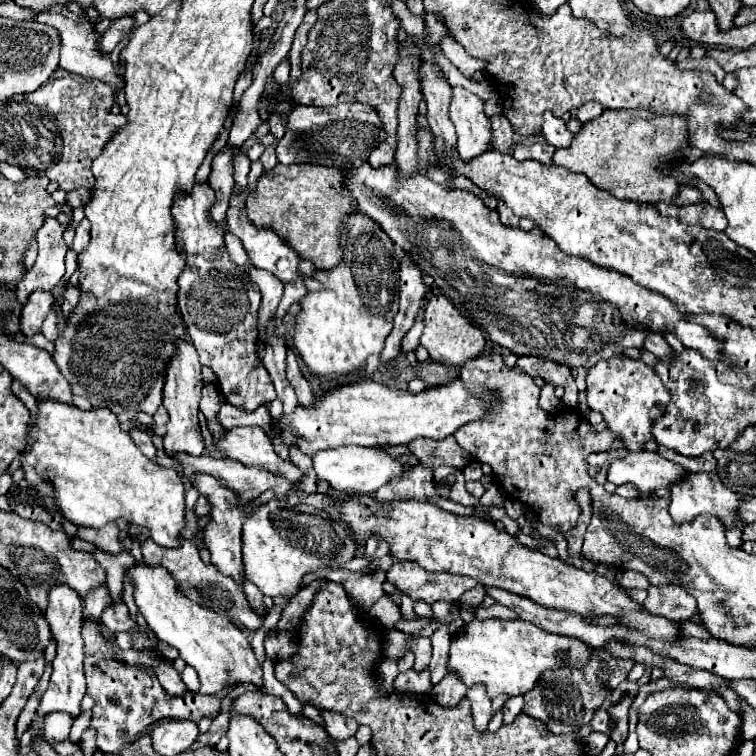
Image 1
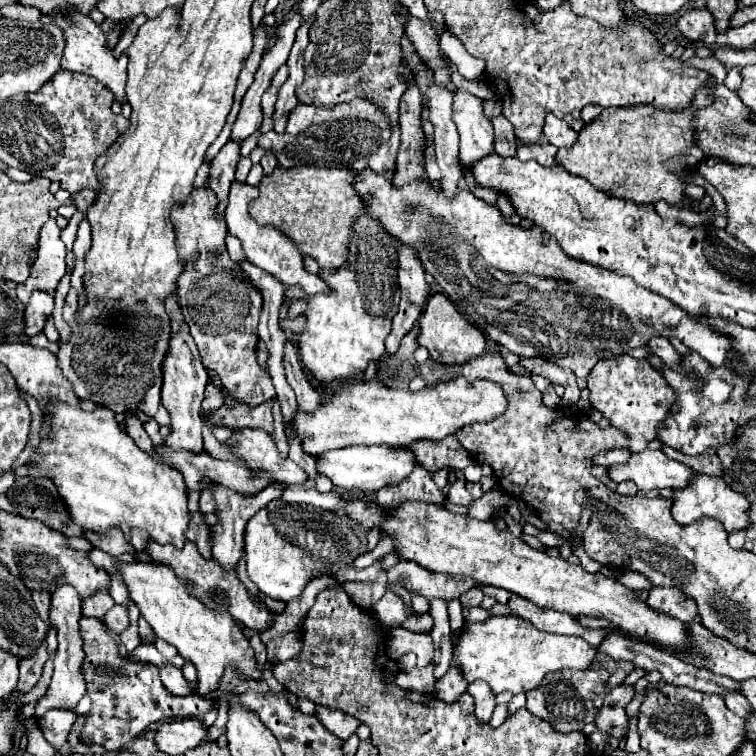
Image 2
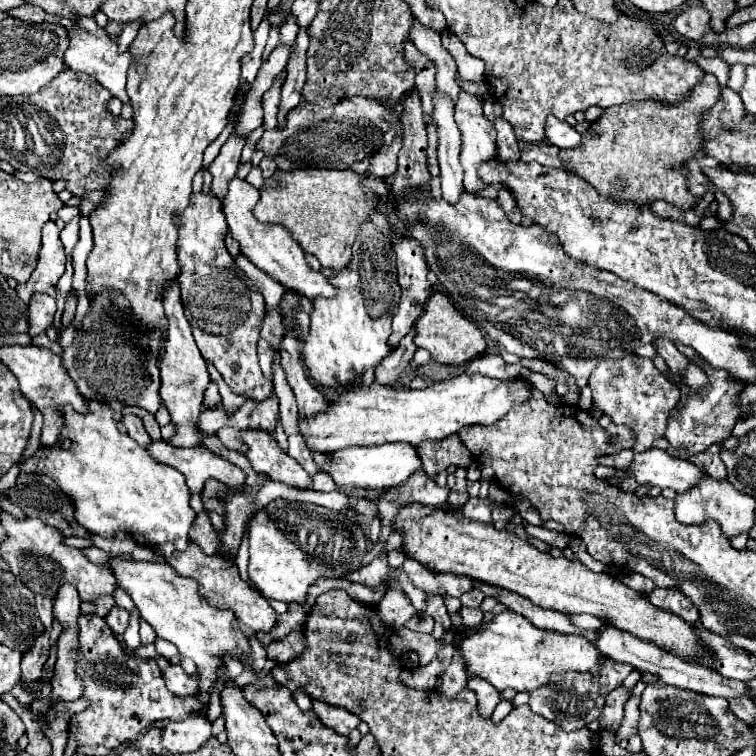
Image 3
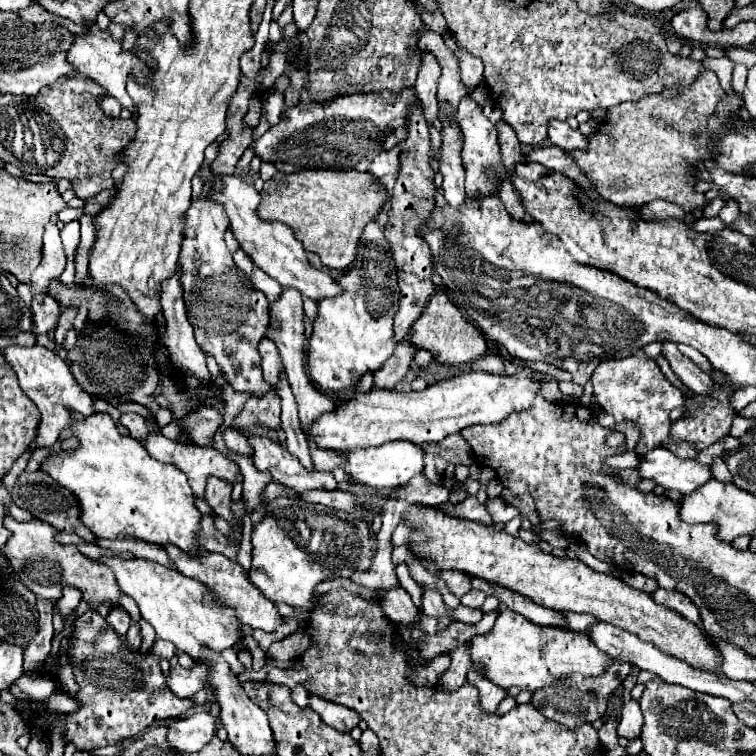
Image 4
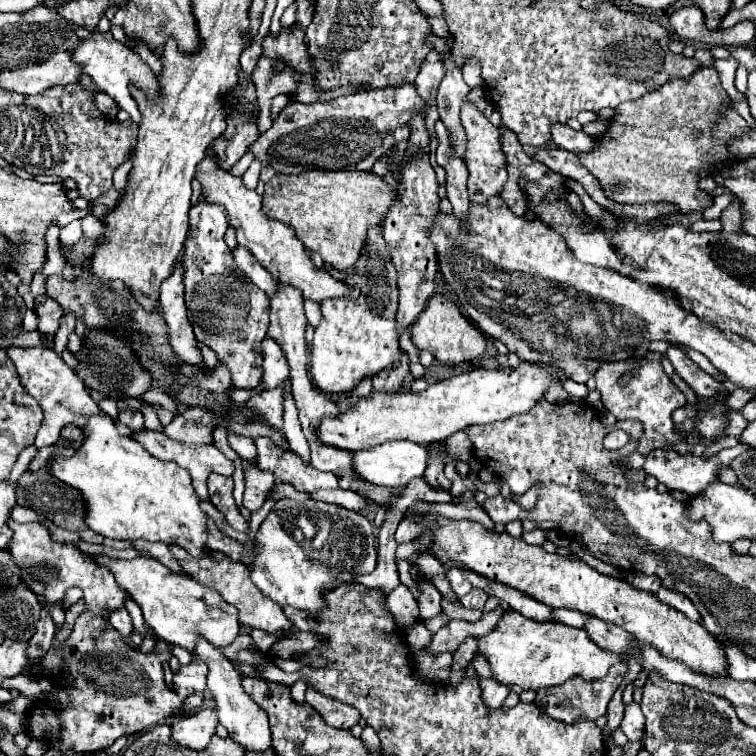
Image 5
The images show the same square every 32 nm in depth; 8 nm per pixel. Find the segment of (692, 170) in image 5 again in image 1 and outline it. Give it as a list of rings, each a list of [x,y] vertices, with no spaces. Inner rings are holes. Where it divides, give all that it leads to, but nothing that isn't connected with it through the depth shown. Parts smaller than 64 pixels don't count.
[[[644,108],[604,110],[596,120],[582,124],[572,146],[556,150],[552,162],[572,172],[586,174],[592,184],[618,198],[638,200],[644,204],[674,202],[678,182],[664,174],[664,162],[670,152],[680,152],[684,144],[688,144],[684,116],[658,116]]]

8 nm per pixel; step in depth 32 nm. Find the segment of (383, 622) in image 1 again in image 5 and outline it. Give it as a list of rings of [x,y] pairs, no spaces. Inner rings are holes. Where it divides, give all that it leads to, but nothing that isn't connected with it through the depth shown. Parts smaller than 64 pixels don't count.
[[[398,586],[390,594],[386,594],[386,600],[388,600],[388,610],[392,612],[392,618],[396,620],[396,626],[400,630],[412,628],[420,614],[418,614],[418,604],[412,598],[410,590],[406,586]]]

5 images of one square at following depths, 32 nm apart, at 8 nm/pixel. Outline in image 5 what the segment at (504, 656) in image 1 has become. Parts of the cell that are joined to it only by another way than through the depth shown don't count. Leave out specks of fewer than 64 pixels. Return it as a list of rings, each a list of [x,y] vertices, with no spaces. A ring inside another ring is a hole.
[[[506,610],[502,614],[490,634],[478,638],[474,656],[482,656],[488,660],[496,682],[504,686],[520,684],[522,690],[550,688],[574,676],[582,676],[584,680],[596,680],[606,676],[612,664],[622,660],[622,656],[614,656],[612,652],[604,652],[602,648],[598,648],[584,630],[576,630],[560,622],[540,624],[512,610]]]

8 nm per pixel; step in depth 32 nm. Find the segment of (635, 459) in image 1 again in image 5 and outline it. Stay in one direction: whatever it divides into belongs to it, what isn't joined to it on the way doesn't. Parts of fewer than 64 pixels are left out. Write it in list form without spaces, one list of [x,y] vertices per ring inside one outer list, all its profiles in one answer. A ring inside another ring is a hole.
[[[738,444],[734,448],[728,448],[728,450],[722,450],[720,454],[712,456],[710,460],[702,460],[700,456],[678,456],[674,450],[670,448],[658,448],[656,452],[650,452],[646,456],[646,462],[644,462],[644,472],[648,476],[654,476],[660,484],[664,484],[668,490],[680,490],[684,494],[698,494],[702,492],[710,482],[716,482],[718,480],[718,466],[730,466],[730,462],[734,460],[734,456],[746,452],[746,444]]]

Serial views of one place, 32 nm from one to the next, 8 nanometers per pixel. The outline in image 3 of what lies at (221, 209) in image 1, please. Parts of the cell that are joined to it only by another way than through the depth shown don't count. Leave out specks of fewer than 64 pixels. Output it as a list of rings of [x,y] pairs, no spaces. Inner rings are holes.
[[[232,134],[208,168],[212,174],[212,192],[216,192],[220,198],[224,198],[224,192],[228,192],[228,180],[236,176],[236,170],[240,164],[240,152],[244,144],[246,144],[246,138],[238,138]]]

